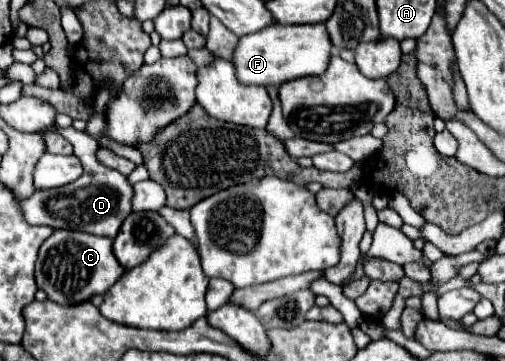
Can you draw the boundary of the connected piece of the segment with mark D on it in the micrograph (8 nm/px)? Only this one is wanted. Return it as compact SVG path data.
M66 127L66 129L58 129L58 133L62 133L62 137L66 137L66 141L72 144L73 154L80 159L84 173L78 181L70 185L48 191L34 191L32 197L18 201L26 221L30 225L50 225L54 229L84 231L114 239L122 221L132 213L132 193L134 193L132 183L122 173L102 165L96 159L98 141L94 141L86 131L76 131L74 127Z

